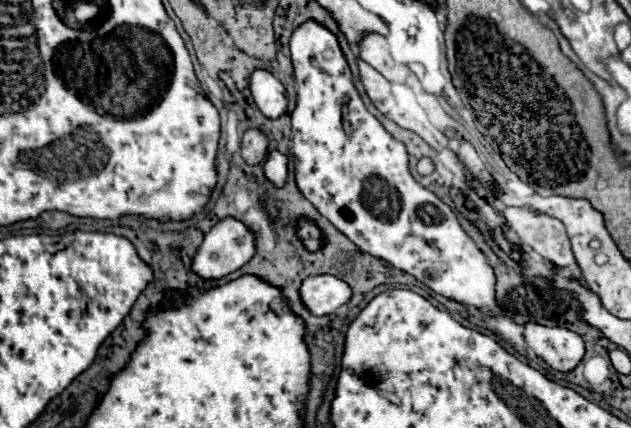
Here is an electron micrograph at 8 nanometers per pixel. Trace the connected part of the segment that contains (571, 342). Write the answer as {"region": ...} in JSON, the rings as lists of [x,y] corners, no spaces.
{"region":[[[526,324],[524,332],[532,350],[554,370],[574,370],[584,356],[584,342],[576,332],[540,324]]]}

